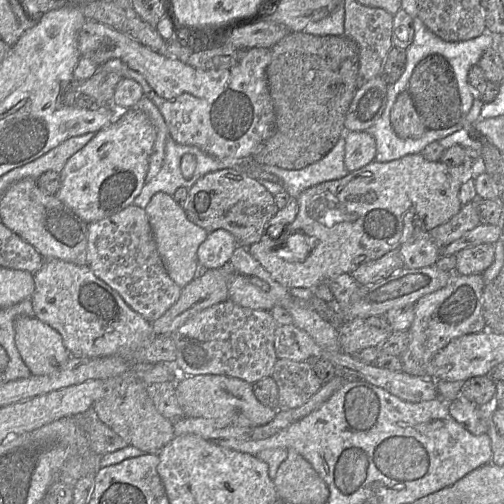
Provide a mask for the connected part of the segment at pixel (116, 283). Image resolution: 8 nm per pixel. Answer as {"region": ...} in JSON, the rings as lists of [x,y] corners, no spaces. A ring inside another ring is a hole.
{"region":[[[134,204],[87,225],[86,256],[87,266],[94,275],[115,290],[132,310],[150,323],[160,318],[180,297],[182,288],[169,277],[163,266],[146,211]]]}

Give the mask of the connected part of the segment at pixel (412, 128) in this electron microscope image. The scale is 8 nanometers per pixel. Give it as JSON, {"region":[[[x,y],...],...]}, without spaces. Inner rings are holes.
{"region":[[[406,92],[397,97],[391,110],[390,122],[395,133],[404,139],[417,139],[427,131]]]}

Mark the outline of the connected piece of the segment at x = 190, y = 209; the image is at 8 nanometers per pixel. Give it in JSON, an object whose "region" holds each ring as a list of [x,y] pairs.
{"region":[[[222,169],[200,177],[188,190],[185,214],[189,221],[208,233],[217,229],[230,232],[237,246],[249,247],[260,241],[265,224],[278,211],[272,195],[257,179],[242,170]]]}

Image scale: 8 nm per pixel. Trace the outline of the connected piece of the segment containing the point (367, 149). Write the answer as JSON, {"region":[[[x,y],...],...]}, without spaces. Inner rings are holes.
{"region":[[[348,131],[345,136],[344,164],[351,172],[375,160],[376,142],[369,131]]]}

